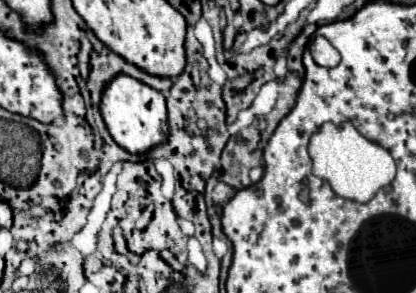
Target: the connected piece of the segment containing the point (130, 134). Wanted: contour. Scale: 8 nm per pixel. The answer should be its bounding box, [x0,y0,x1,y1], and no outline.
[100,74,168,154]

